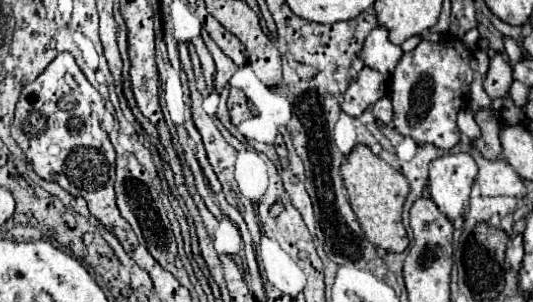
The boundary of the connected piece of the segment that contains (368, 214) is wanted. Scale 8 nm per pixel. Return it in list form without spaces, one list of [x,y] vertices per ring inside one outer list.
[[[364,144],[354,146],[354,150],[344,158],[340,174],[350,196],[350,206],[362,226],[364,236],[378,248],[404,252],[408,246],[408,238],[400,214],[410,190],[408,180],[396,168],[386,164],[380,156],[372,154],[372,150]]]

